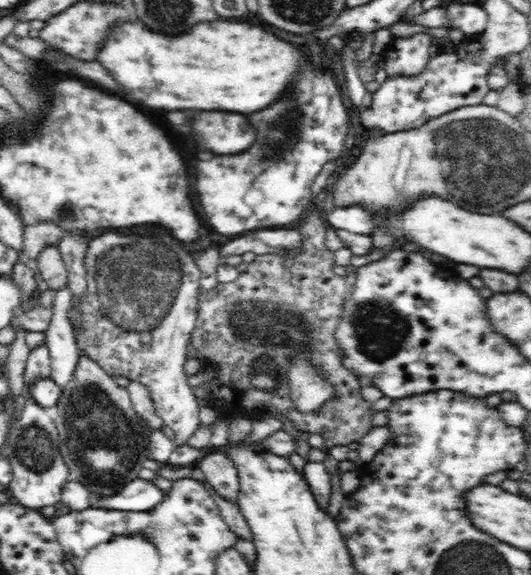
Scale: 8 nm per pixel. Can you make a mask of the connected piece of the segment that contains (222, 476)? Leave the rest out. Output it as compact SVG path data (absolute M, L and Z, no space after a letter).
M221 450L207 452L205 456L199 458L199 469L205 477L205 481L213 486L217 495L236 502L238 493L238 474L234 464L228 456Z

